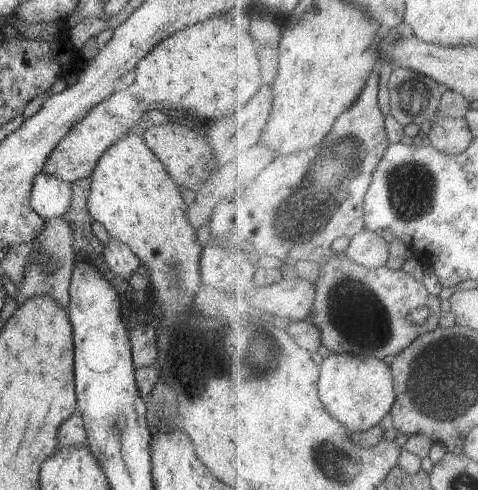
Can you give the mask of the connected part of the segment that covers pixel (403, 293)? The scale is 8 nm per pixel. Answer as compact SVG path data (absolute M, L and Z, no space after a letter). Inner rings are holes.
M349 256L342 260L336 257L322 264L320 278L317 284L317 303L315 304L314 320L324 332L325 345L336 353L352 353L360 356L378 357L384 360L388 356L398 356L404 352L416 338L422 334L435 331L440 326L442 318L442 298L435 296L426 288L424 282L416 280L416 276L405 272L404 269L393 270L390 266L377 269L358 264ZM428 307L431 317L426 324L416 324L412 320L412 310L415 308Z

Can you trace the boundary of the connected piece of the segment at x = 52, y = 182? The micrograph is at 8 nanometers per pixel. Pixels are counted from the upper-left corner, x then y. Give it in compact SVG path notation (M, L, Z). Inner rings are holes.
M42 172L34 177L31 188L31 207L43 219L62 217L73 199L70 183Z

